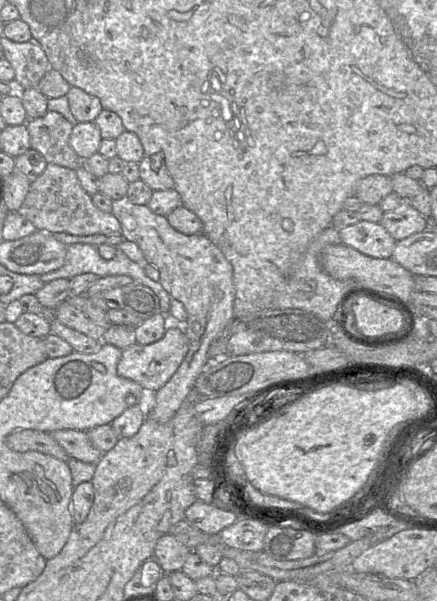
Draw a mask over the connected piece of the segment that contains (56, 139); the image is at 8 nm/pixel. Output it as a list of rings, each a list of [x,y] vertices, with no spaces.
[[[47,111],[42,117],[28,119],[30,147],[37,150],[48,164],[76,170],[83,160],[69,144],[73,125],[59,112]]]

